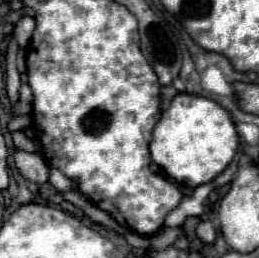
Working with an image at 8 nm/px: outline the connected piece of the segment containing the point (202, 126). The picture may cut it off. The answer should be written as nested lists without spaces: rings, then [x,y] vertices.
[[[177,94],[153,128],[149,150],[153,162],[159,164],[173,180],[197,188],[217,178],[229,166],[237,146],[239,134],[225,108],[203,96]]]

